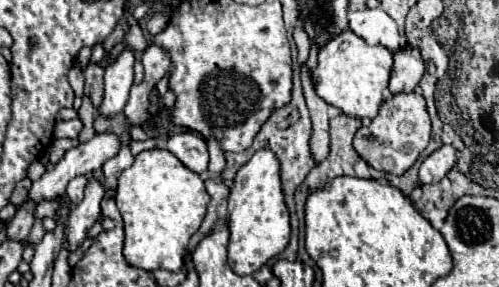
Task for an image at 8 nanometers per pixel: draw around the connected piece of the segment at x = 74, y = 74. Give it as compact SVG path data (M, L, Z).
M79 66L69 70L69 84L77 96L83 96L83 72Z

